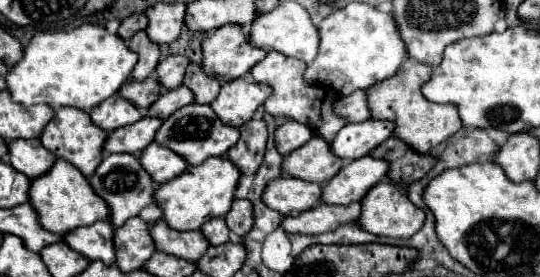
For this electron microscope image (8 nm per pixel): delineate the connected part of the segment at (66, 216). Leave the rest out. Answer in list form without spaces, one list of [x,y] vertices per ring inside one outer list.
[[[56,159],[50,171],[46,171],[42,177],[30,181],[30,205],[38,213],[38,223],[52,231],[52,233],[68,233],[80,225],[90,225],[96,221],[106,219],[108,221],[108,205],[104,205],[102,197],[94,193],[88,179],[70,165],[70,161]]]

